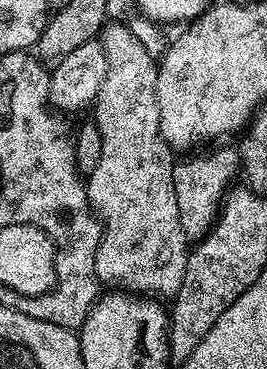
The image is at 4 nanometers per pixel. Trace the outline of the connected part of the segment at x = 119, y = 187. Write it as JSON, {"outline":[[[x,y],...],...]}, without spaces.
{"outline":[[[108,21],[101,41],[107,67],[101,92],[93,103],[93,121],[101,132],[101,160],[85,182],[91,209],[103,227],[95,271],[104,287],[171,300],[185,280],[189,239],[181,232],[173,192],[176,159],[159,131],[157,58],[124,23]]]}

